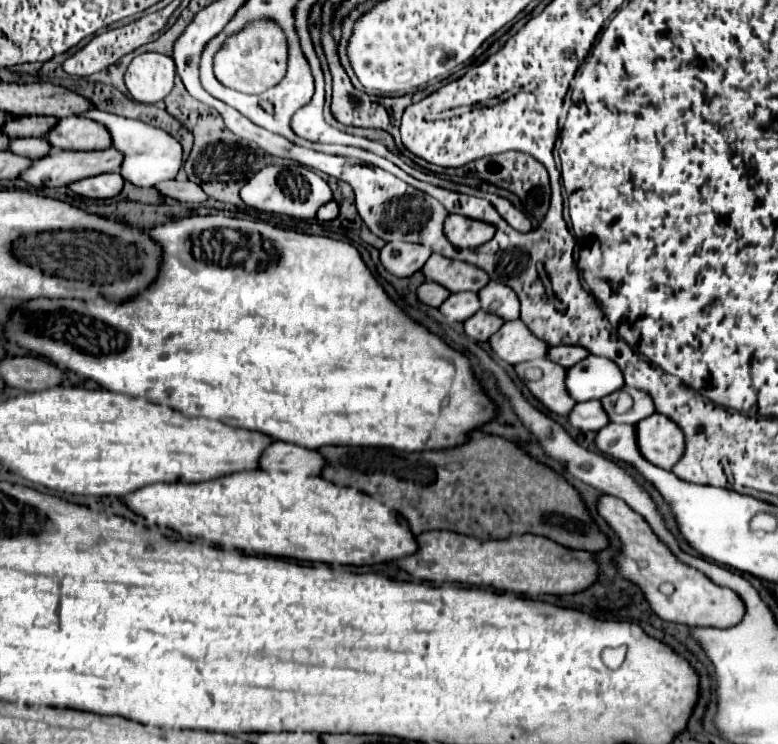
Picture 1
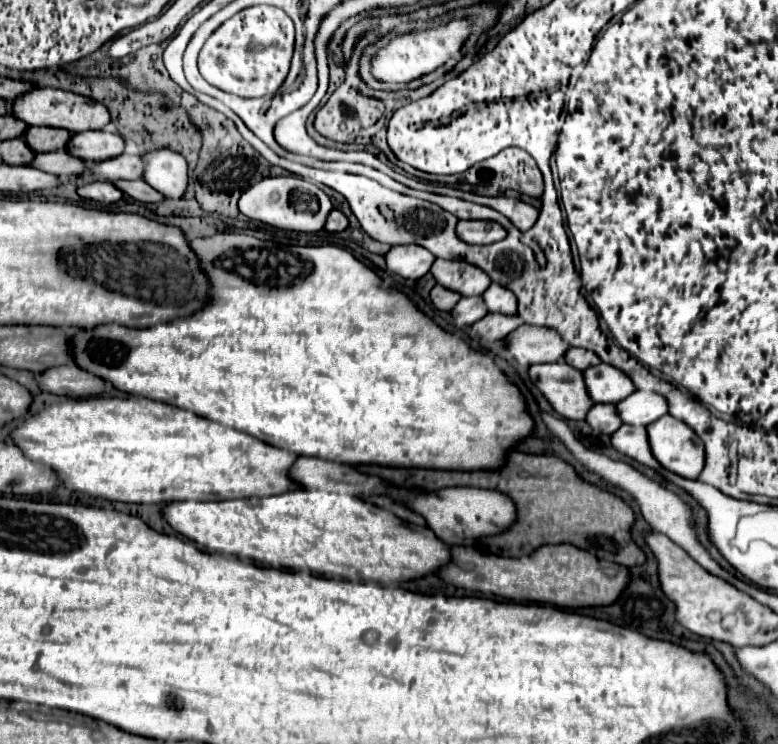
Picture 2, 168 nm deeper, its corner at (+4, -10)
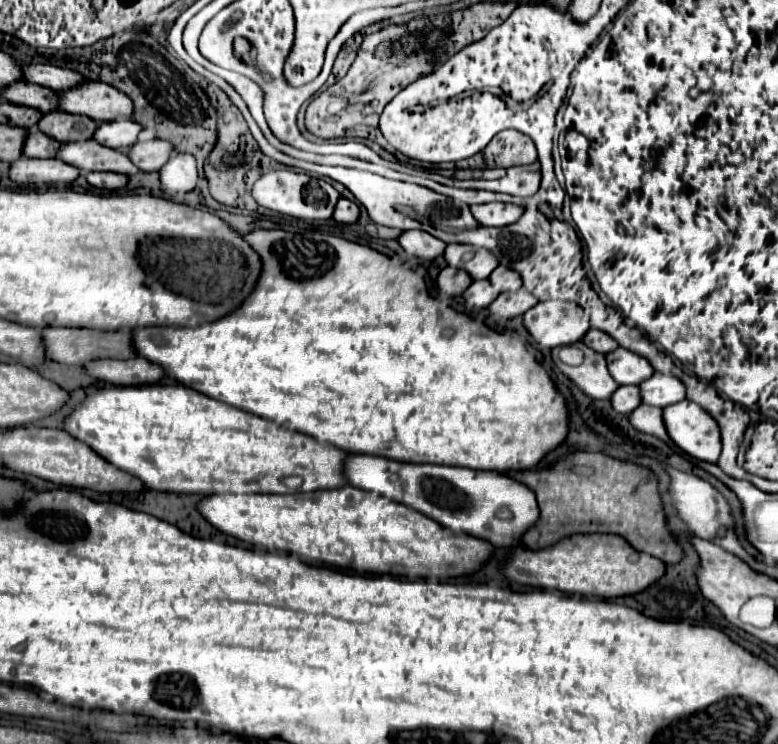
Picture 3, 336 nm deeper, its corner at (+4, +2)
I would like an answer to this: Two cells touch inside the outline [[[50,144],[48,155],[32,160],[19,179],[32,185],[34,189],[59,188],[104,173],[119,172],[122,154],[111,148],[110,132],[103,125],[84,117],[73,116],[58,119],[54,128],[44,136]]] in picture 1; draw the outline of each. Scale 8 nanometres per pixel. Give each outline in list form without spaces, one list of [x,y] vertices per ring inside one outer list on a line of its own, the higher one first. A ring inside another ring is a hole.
[[[81,115],[58,119],[55,127],[50,128],[50,131],[48,131],[44,138],[46,138],[51,148],[65,151],[101,151],[106,148],[111,148],[110,132],[103,125],[81,117]]]
[[[51,148],[48,155],[32,160],[19,179],[32,185],[34,189],[59,188],[70,185],[74,181],[81,181],[86,177],[93,177],[104,173],[119,172],[122,163],[122,154],[116,149],[106,148],[101,151],[65,151]]]

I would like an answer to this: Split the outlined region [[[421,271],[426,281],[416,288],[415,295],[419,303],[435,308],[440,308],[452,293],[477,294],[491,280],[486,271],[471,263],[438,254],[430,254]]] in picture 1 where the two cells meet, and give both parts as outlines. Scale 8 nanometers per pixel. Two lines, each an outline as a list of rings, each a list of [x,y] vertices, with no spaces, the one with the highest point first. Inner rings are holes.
[[[430,254],[421,271],[426,280],[443,285],[451,294],[461,292],[477,294],[491,280],[486,271],[471,263],[451,260],[438,254]]]
[[[430,280],[424,281],[415,290],[415,295],[418,301],[420,301],[419,303],[435,308],[440,308],[450,294],[450,291],[447,291],[443,285],[438,285],[438,283]]]

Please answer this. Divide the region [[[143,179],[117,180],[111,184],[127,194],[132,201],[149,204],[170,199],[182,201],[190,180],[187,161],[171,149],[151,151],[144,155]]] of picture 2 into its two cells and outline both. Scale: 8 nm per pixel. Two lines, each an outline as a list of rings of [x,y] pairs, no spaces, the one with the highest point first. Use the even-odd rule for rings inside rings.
[[[171,149],[151,151],[144,155],[146,167],[143,180],[164,198],[173,202],[182,201],[190,180],[187,161]]]
[[[143,179],[117,180],[112,181],[111,184],[123,191],[123,194],[127,194],[132,201],[141,202],[141,204],[156,203],[165,199],[162,194],[158,193]]]

